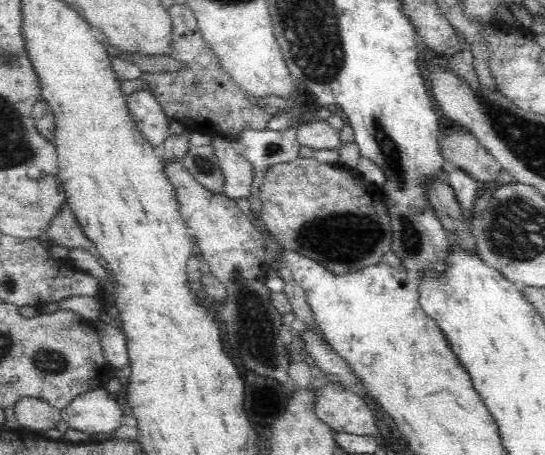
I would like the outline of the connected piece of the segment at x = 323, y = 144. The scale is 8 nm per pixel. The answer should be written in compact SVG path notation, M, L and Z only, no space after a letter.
M313 120L302 123L296 131L298 143L313 150L339 150L342 147L340 131L333 129L327 120Z

